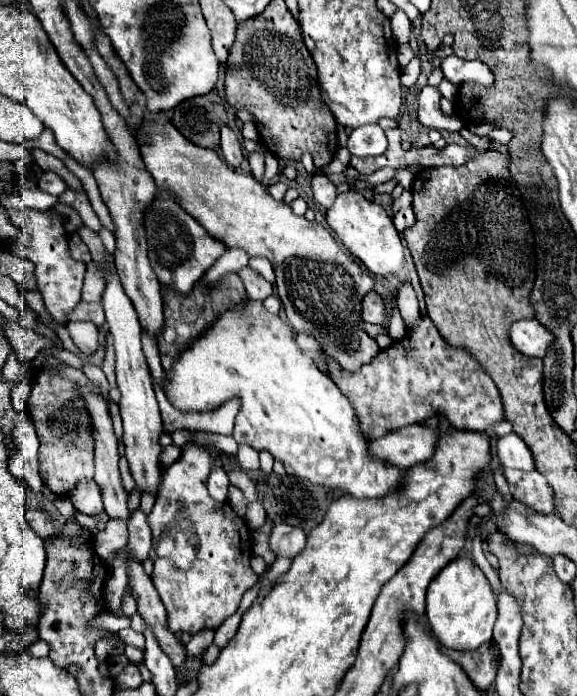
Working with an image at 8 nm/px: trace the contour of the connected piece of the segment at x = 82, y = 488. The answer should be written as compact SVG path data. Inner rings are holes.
M79 479L69 499L73 507L85 515L99 515L105 511L101 499L101 487L97 485L95 479Z

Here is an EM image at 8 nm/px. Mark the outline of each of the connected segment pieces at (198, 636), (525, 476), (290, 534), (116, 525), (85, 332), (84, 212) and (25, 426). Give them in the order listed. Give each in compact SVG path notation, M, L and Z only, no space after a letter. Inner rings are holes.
M203 629L201 633L195 633L195 635L191 637L191 641L185 645L185 647L187 647L187 655L189 655L189 657L201 655L211 643L213 643L213 629Z
M505 469L505 479L515 501L527 505L535 513L553 513L553 489L539 471L521 473L515 469Z
M275 523L271 533L271 549L277 557L297 557L305 549L305 533L299 527Z
M109 519L105 529L95 535L95 551L105 561L111 563L117 549L127 545L127 521L125 519Z
M71 321L67 323L67 329L79 347L81 353L93 355L98 349L98 327L93 323L83 323L83 321Z
M67 189L61 197L59 197L59 201L61 203L65 203L65 205L69 205L69 207L73 207L81 217L83 217L83 221L87 223L87 227L91 229L91 231L95 231L95 233L99 233L101 231L101 221L97 219L97 215L95 215L95 211L91 209L91 203L89 203L89 199L87 199L87 195L85 195L85 191L75 191L75 189Z
M19 413L19 423L15 427L15 455L9 463L11 473L17 479L25 479L31 489L37 493L43 489L43 481L39 477L37 469L37 449L39 449L39 437L33 425L33 419L27 413Z

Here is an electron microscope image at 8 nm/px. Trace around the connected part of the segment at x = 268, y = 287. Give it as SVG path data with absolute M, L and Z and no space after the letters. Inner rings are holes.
M243 267L239 271L239 277L243 279L243 285L247 289L247 297L249 299L259 299L263 301L265 297L269 297L273 293L273 285L267 283L257 271L253 271L251 267Z

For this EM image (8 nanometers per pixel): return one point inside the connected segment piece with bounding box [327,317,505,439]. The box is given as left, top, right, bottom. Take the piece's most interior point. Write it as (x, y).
(419, 375)

